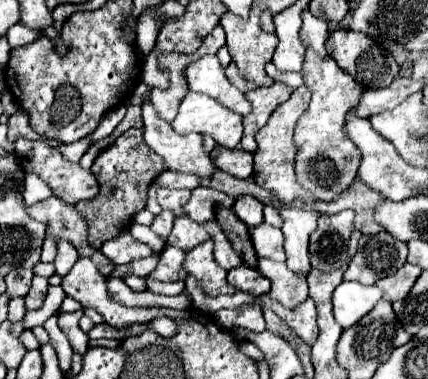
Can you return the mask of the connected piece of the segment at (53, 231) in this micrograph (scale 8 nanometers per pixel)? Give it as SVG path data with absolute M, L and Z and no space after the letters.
M50 196L48 200L36 204L36 206L24 206L28 216L34 220L40 220L48 226L46 238L58 242L58 240L68 240L80 256L88 256L92 258L94 250L90 248L88 240L86 240L86 220L82 220L82 216L76 212L74 206L64 204L62 200L58 200L56 196Z

